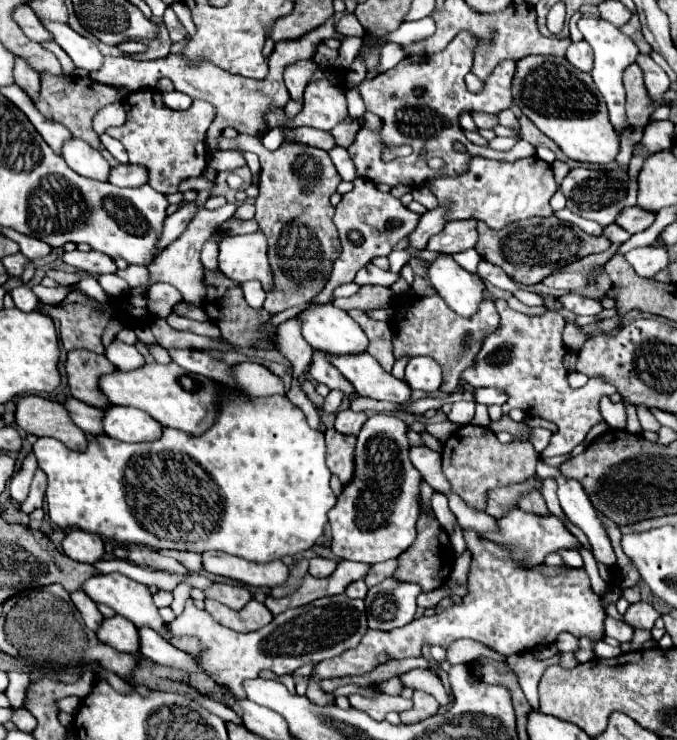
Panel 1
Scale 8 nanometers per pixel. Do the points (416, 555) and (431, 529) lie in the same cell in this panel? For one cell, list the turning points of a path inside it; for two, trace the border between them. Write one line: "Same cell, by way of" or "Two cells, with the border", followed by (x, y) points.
Same cell, by way of (423, 542)

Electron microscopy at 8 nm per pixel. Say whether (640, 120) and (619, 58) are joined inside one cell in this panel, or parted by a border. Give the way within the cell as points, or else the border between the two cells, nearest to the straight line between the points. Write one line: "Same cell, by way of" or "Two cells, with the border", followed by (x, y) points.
Two cells, with the border (627, 127), (625, 114), (626, 89), (624, 86), (623, 76), (625, 70), (630, 65), (636, 62)

